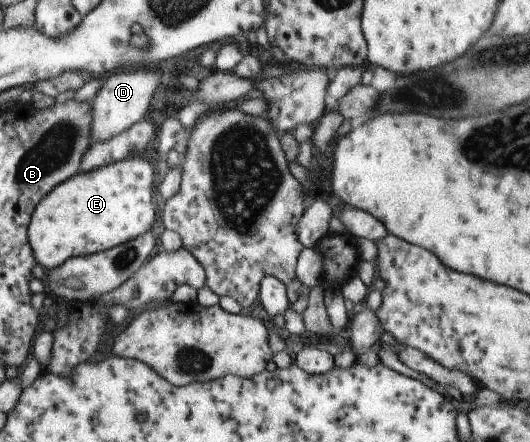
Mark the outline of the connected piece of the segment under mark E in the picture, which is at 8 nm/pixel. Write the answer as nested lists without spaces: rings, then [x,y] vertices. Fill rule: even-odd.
[[[132,154],[130,158],[122,158],[88,172],[79,171],[53,186],[36,203],[27,226],[26,238],[36,263],[44,266],[45,271],[55,269],[69,258],[105,251],[150,231],[155,215],[152,200],[156,196],[152,188],[155,179],[153,167],[142,154]]]

